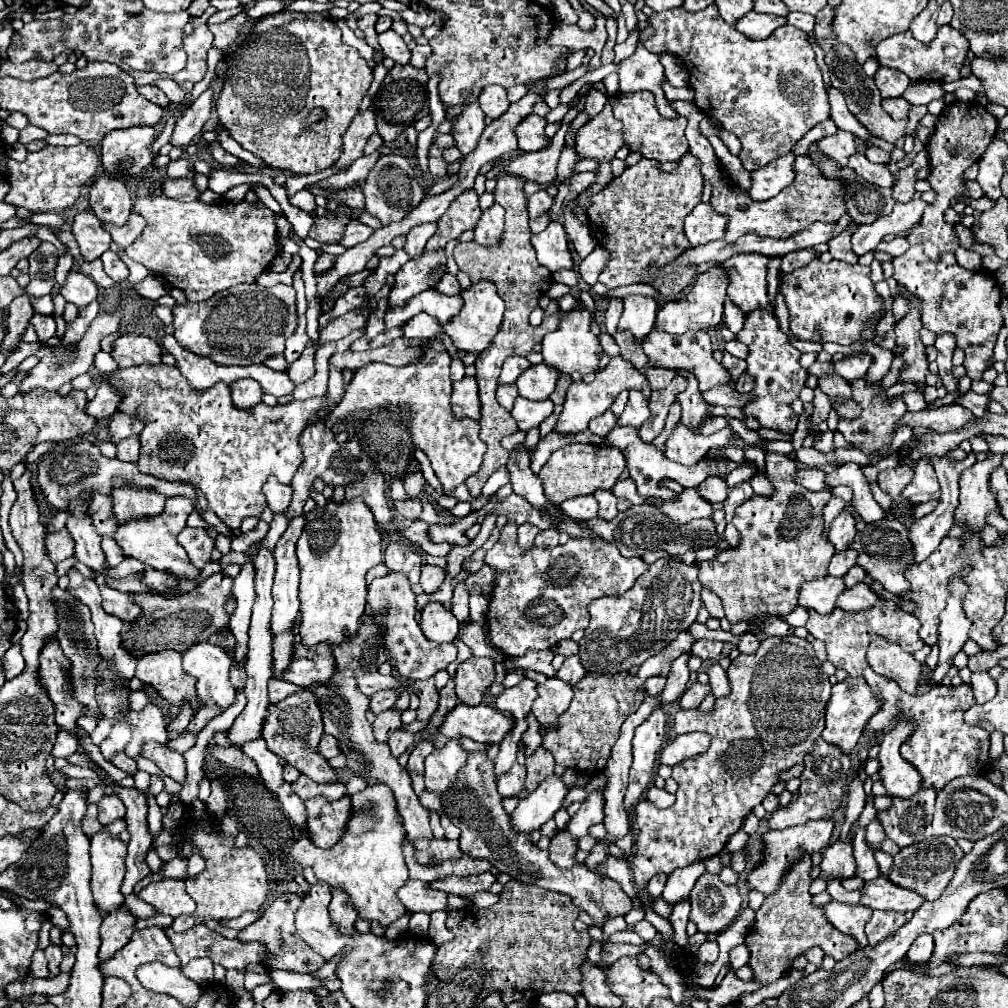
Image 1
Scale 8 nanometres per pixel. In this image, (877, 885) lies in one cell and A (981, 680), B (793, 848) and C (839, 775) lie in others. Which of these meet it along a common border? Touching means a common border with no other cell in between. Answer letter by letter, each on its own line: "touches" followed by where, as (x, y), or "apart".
A: apart
B: apart
C: apart

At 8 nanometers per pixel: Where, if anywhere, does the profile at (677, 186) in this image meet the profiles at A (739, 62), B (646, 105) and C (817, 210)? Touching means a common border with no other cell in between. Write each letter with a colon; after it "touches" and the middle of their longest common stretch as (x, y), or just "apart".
A: apart
B: touches (652, 159)
C: touches (699, 163)

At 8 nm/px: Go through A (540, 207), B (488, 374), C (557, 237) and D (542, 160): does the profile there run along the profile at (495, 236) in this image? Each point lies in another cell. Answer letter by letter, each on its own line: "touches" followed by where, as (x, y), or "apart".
A: apart
B: touches (503, 229)
C: apart
D: apart

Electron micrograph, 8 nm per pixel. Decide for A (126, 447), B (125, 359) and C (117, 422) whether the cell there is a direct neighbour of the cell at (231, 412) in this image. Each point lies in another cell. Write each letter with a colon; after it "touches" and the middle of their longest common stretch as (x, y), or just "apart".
A: touches (139, 449)
B: touches (140, 364)
C: touches (134, 417)

